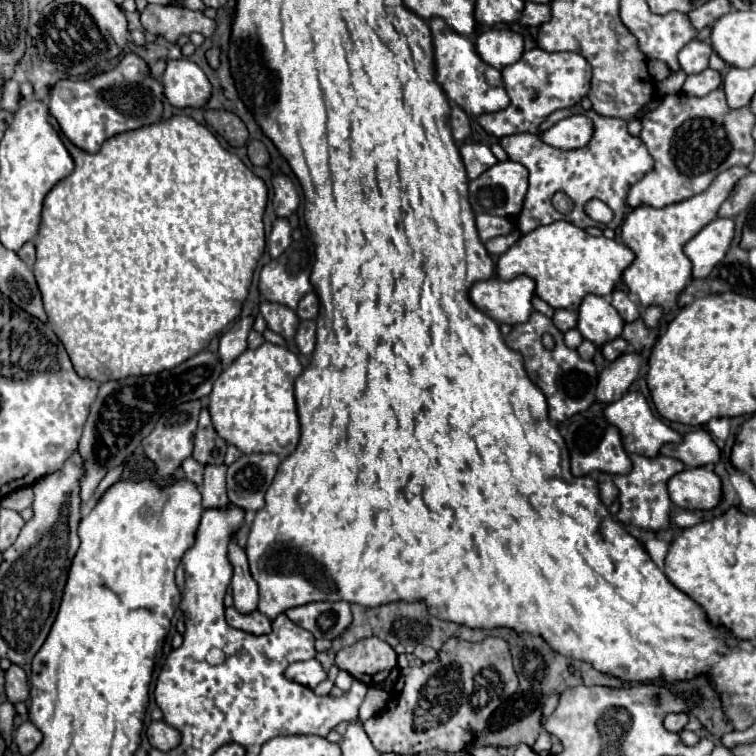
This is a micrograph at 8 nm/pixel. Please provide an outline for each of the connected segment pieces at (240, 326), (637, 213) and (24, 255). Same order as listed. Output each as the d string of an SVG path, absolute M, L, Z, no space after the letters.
M253 316L241 318L239 322L235 322L231 326L231 330L227 330L223 334L221 344L219 344L219 358L221 358L223 364L233 362L247 348L247 336L249 336L249 332L253 328L253 322L255 322Z
M733 166L725 172L721 172L707 190L677 202L669 204L665 208L653 208L653 206L637 206L623 222L621 226L621 238L627 248L633 250L635 260L625 268L623 283L631 294L639 300L643 308L659 304L663 308L673 308L677 302L677 296L691 280L691 262L683 252L683 246L687 240L691 240L705 224L717 218L719 206L725 202L733 186L739 178L743 178L749 170L745 166Z
M25 242L23 248L21 248L17 254L19 254L19 258L21 258L27 266L33 266L33 264L35 264L35 246L33 246L33 242Z

